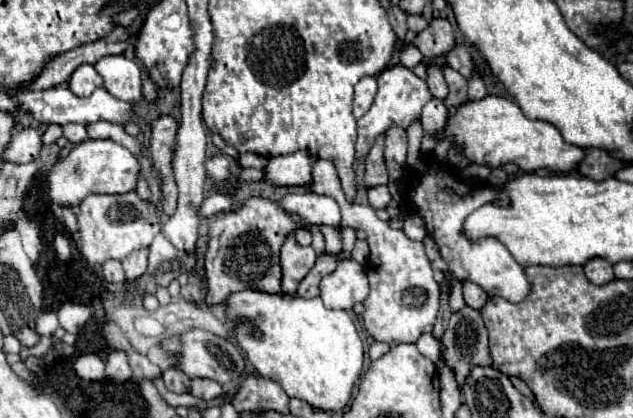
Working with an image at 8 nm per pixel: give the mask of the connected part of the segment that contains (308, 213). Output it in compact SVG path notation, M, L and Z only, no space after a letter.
M314 192L288 194L280 204L298 214L302 222L314 222L314 226L340 226L340 208L336 200L328 196L318 196Z

